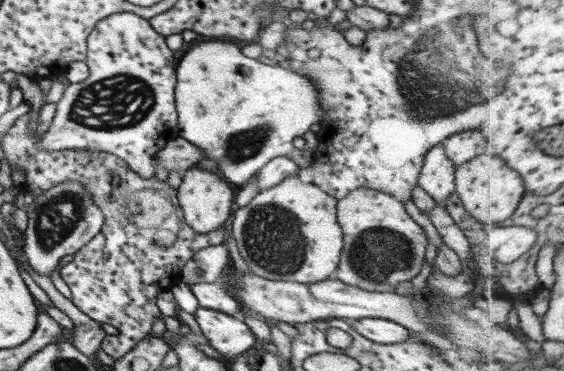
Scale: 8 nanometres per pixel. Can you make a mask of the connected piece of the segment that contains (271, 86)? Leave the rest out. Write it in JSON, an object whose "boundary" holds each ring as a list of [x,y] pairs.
{"boundary":[[[200,39],[199,42],[194,42],[180,59],[176,67],[176,136],[182,136],[197,145],[205,158],[216,160],[219,163],[218,173],[222,174],[228,183],[243,187],[276,157],[288,156],[299,167],[310,166],[313,162],[313,152],[296,148],[292,141],[310,131],[312,125],[320,124],[325,113],[319,104],[319,89],[308,76],[290,68],[270,66],[247,57],[235,44]]]}

